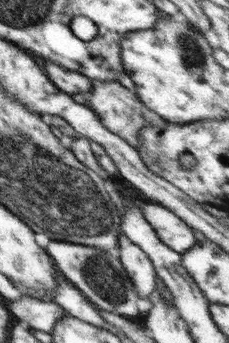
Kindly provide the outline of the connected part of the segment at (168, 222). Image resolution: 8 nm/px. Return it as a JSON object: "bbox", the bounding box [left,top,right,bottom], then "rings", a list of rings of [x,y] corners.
{"bbox":[143,203,197,254],"rings":[[[144,203],[143,211],[160,241],[173,251],[183,254],[197,243],[191,227],[166,207]]]}

